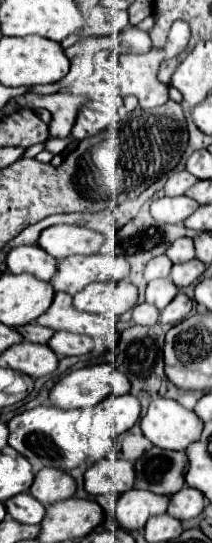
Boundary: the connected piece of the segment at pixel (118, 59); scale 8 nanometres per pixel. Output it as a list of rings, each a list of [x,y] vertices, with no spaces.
[[[175,21],[175,23],[171,25],[171,31],[169,31],[169,37],[167,37],[165,47],[151,47],[151,51],[139,53],[139,55],[135,55],[135,53],[99,51],[99,53],[95,53],[95,57],[93,57],[93,65],[95,65],[93,75],[91,75],[87,81],[75,81],[75,83],[69,87],[69,93],[93,97],[93,95],[101,95],[101,93],[105,91],[105,87],[107,87],[111,93],[117,93],[117,95],[121,95],[121,97],[135,95],[141,109],[161,107],[161,105],[169,99],[169,95],[167,95],[169,87],[163,85],[163,83],[157,79],[159,63],[161,63],[163,59],[169,59],[169,57],[179,55],[179,53],[187,47],[189,35],[191,35],[189,25],[185,25],[185,21]]]

